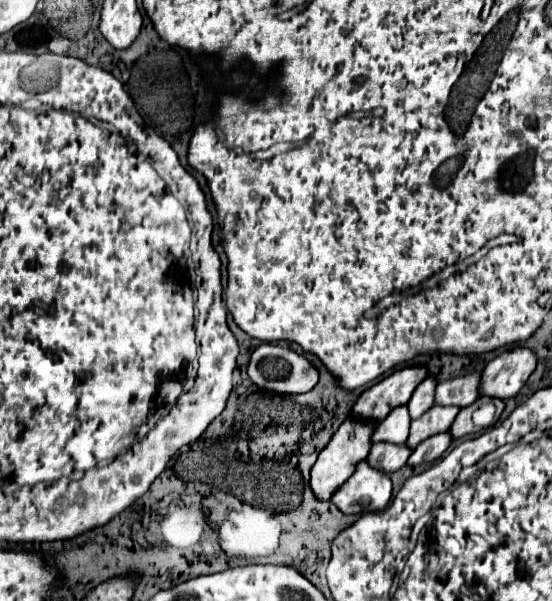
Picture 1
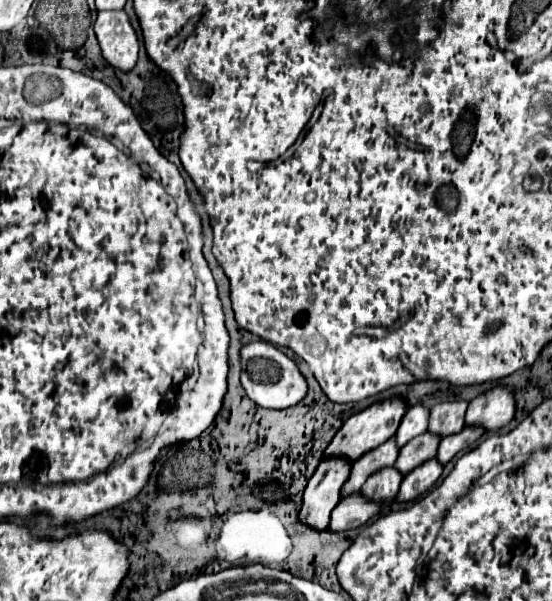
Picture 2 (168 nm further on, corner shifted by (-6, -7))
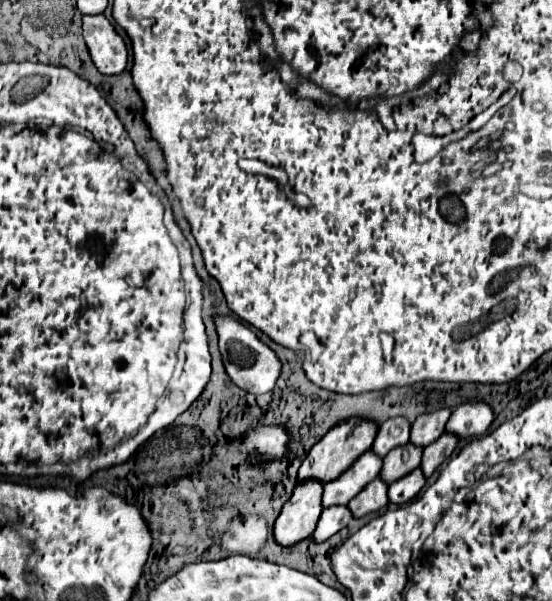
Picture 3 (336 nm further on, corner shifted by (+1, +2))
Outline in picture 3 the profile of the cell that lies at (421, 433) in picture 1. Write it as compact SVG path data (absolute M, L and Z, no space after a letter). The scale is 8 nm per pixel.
M407 444L407 448L395 448L391 450L385 458L383 458L383 468L381 468L381 480L385 484L391 484L403 476L407 476L409 472L413 472L415 468L419 468L421 464L421 448L415 448L411 444Z

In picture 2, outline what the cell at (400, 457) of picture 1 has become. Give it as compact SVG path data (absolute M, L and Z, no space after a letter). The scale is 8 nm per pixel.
M384 467L376 473L372 473L366 483L362 485L362 493L370 499L378 501L390 501L396 497L400 483L402 483L402 473L396 467Z

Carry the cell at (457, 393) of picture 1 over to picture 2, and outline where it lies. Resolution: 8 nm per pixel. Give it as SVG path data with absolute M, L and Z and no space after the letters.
M446 401L438 403L430 409L430 425L428 429L436 435L452 435L458 433L466 423L464 423L464 413L468 409L466 401Z

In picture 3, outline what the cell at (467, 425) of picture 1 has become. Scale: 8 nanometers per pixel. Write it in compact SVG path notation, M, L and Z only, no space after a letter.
M443 434L439 440L435 440L433 444L429 444L429 446L423 450L421 470L423 470L425 478L429 478L429 476L451 456L451 452L455 450L457 442L459 442L457 436L453 436L453 434Z

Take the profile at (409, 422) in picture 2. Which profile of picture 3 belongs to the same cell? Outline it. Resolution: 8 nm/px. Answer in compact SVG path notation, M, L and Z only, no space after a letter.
M391 418L387 420L379 432L377 438L373 442L373 452L377 456L387 456L389 450L397 448L397 446L405 446L409 442L409 422L405 418Z

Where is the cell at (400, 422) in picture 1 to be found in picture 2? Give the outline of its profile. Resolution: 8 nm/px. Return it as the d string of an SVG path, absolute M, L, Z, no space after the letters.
M390 437L386 443L382 443L380 447L364 453L358 461L354 461L352 465L352 473L350 473L350 479L346 481L346 485L342 487L342 497L344 495L350 495L354 491L358 491L366 477L386 465L394 465L396 463L396 457L398 457L398 445L396 445L396 437Z

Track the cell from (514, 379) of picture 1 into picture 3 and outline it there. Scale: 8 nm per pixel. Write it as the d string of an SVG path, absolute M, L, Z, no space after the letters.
M485 402L463 404L451 414L445 432L455 434L457 438L473 438L485 434L491 422L493 422L493 410Z

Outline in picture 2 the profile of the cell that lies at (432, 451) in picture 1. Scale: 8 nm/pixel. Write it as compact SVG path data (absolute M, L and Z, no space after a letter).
M436 457L424 461L422 465L418 465L416 469L412 469L404 477L396 499L398 501L412 501L412 499L416 499L424 491L428 491L438 481L440 475L442 475L442 463Z

